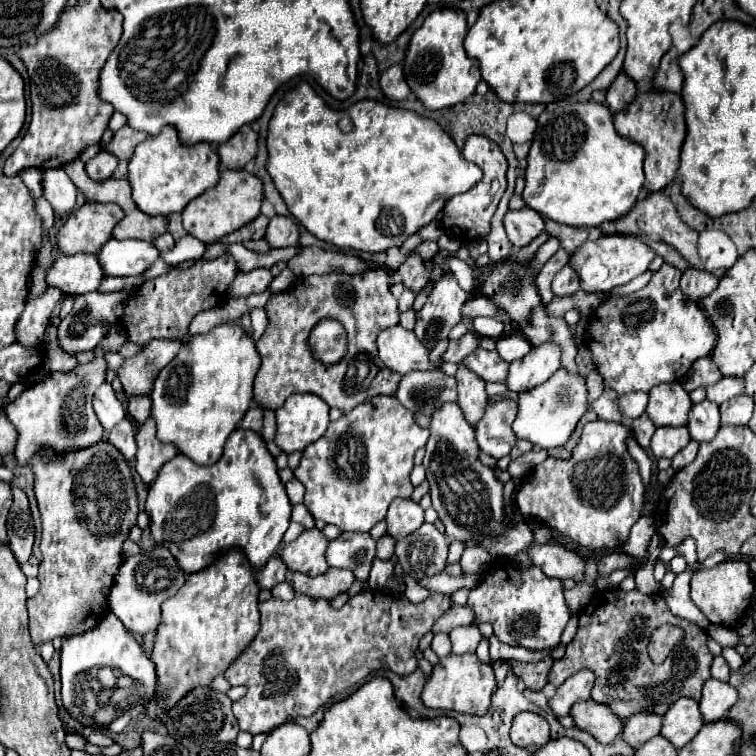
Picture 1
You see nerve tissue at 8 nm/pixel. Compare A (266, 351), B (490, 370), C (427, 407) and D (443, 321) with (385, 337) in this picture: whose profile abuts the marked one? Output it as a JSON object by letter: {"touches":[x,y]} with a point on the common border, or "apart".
{"A":{"touches":[379,356]},"B":"apart","C":{"touches":[416,370]},"D":{"touches":[419,340]}}

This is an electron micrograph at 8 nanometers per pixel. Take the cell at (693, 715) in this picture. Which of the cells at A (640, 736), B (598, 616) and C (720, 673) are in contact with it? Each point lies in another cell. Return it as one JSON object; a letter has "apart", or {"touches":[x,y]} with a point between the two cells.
{"A":{"touches":[661,724]},"B":{"touches":[678,699]},"C":"apart"}

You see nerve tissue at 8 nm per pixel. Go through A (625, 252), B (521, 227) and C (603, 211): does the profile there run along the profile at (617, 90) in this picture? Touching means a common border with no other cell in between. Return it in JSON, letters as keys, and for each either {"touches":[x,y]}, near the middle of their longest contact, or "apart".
{"A":"apart","B":"apart","C":{"touches":[609,109]}}

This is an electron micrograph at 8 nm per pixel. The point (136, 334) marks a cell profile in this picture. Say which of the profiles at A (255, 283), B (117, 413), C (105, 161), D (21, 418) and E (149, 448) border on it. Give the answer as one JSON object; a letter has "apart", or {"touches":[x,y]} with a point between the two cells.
{"A":{"touches":[231,284]},"B":"apart","C":"apart","D":{"touches":[123,331]},"E":"apart"}

